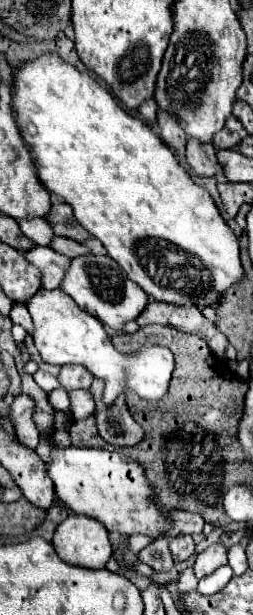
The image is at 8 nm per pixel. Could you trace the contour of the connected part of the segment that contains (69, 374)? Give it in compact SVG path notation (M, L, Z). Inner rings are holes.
M63 365L59 373L59 383L69 393L75 389L89 389L93 383L93 377L85 369L79 369L75 365Z

